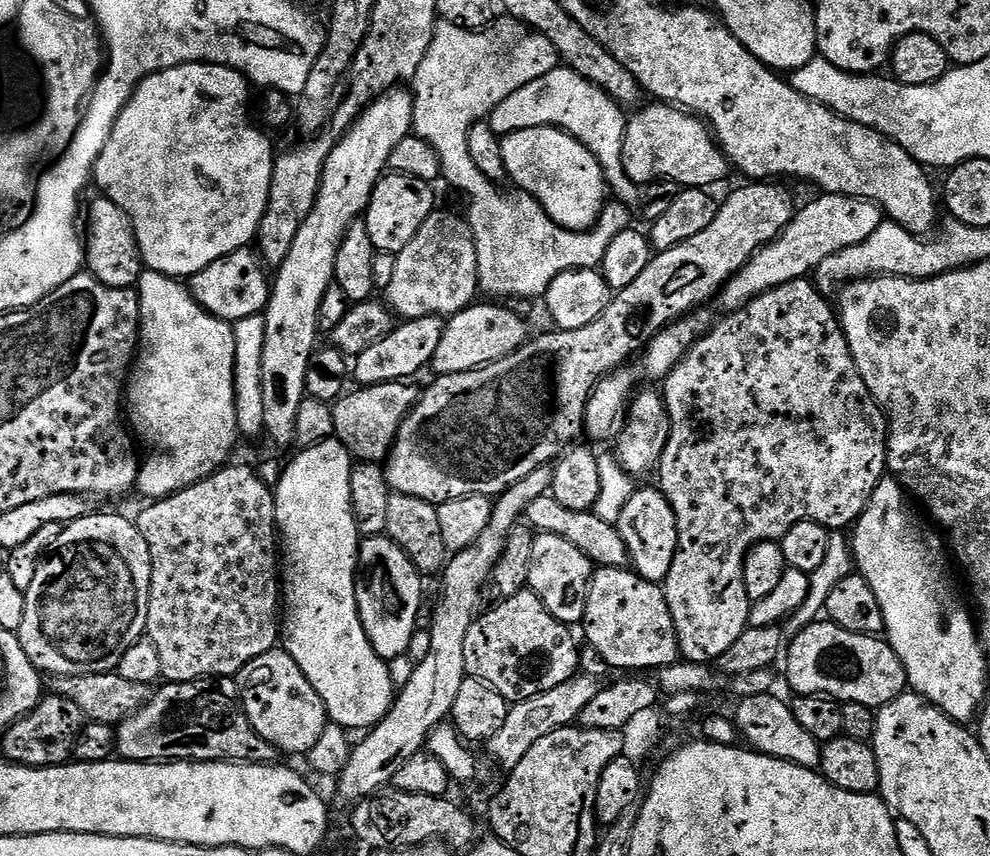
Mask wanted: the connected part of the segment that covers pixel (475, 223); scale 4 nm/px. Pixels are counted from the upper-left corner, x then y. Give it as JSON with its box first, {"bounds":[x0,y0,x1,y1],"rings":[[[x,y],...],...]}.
{"bounds":[410,18,633,298],"rings":[[[511,18],[497,19],[494,26],[487,29],[488,40],[476,40],[477,33],[470,28],[454,26],[443,22],[437,23],[432,34],[430,50],[426,50],[426,58],[422,58],[422,66],[414,74],[410,82],[412,101],[414,102],[414,118],[412,132],[418,138],[430,142],[440,159],[440,174],[443,183],[448,183],[456,192],[464,195],[468,203],[466,219],[474,234],[474,246],[478,254],[479,291],[488,298],[504,298],[500,296],[540,296],[548,291],[550,282],[563,272],[573,272],[579,268],[599,269],[606,258],[606,250],[618,234],[622,234],[633,223],[628,213],[629,205],[624,202],[605,203],[602,214],[596,219],[593,228],[584,232],[566,230],[558,226],[542,210],[540,203],[525,192],[511,190],[503,192],[497,181],[486,178],[478,166],[474,166],[474,158],[470,158],[470,146],[466,146],[466,138],[470,126],[487,121],[488,115],[495,110],[514,90],[526,86],[526,82],[534,82],[534,78],[542,78],[542,74],[550,74],[550,70],[561,67],[562,61],[558,50],[554,50],[554,42],[541,32],[534,32],[527,24]]]}

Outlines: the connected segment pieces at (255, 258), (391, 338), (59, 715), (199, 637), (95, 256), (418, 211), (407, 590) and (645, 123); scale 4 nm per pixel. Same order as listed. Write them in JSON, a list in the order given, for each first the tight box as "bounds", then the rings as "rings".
[{"bounds":[190,247,270,322],"rings":[[[251,247],[239,248],[218,258],[218,262],[210,262],[210,266],[206,266],[206,270],[190,277],[190,291],[192,297],[211,316],[235,322],[242,318],[261,315],[268,307],[270,272],[264,261]]]},{"bounds":[354,316,444,386],"rings":[[[423,316],[417,320],[404,320],[397,323],[386,338],[374,342],[370,350],[362,350],[360,356],[354,360],[354,380],[360,386],[369,384],[385,384],[386,382],[401,382],[412,378],[415,372],[427,369],[431,365],[434,350],[438,348],[438,342],[442,342],[444,325],[443,316]]]},{"bounds":[3,694,86,768],"rings":[[[48,694],[36,705],[33,712],[10,727],[3,729],[5,761],[22,764],[26,768],[55,768],[58,764],[69,763],[76,751],[76,739],[84,728],[86,718],[82,710],[65,696]]]},{"bounds":[134,464,282,684],"rings":[[[231,464],[173,496],[151,501],[134,520],[136,529],[146,538],[152,559],[146,639],[158,650],[163,679],[173,684],[235,677],[251,660],[273,651],[282,636],[276,494],[252,464]]]},{"bounds":[84,194,146,289],"rings":[[[100,194],[97,197],[88,208],[88,236],[86,232],[84,249],[87,275],[102,282],[102,286],[135,289],[146,269],[144,259],[140,256],[134,226],[127,214],[114,202],[110,202],[107,195]]]},{"bounds":[363,174,437,252],"rings":[[[385,174],[374,186],[372,197],[368,200],[368,211],[363,217],[364,224],[370,234],[370,242],[377,252],[401,252],[418,234],[422,222],[430,218],[437,207],[436,196],[432,193],[433,185],[427,180],[419,180],[413,176],[397,176]]]},{"bounds":[356,535,421,662],"rings":[[[387,535],[361,539],[356,577],[360,621],[374,650],[385,662],[405,655],[411,636],[418,629],[416,619],[420,616],[420,580],[421,572]]]},{"bounds":[622,103,730,190],"rings":[[[645,103],[639,109],[641,112],[627,121],[624,129],[622,166],[637,186],[646,185],[651,180],[672,180],[684,188],[708,190],[712,188],[711,184],[718,183],[730,172],[728,159],[705,121],[679,106],[648,103],[652,104]]]}]

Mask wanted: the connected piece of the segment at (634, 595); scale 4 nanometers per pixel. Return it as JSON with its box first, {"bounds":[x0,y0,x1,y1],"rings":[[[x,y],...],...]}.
{"bounds":[583,567,681,670],"rings":[[[597,567],[593,571],[586,598],[583,628],[583,639],[594,646],[602,658],[606,658],[609,669],[612,670],[659,670],[681,659],[663,587],[642,578],[635,570]]]}

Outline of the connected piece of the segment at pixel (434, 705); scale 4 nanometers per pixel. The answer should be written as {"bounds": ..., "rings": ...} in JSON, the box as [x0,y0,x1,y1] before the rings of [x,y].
{"bounds":[338,466,552,802],"rings":[[[545,466],[526,474],[514,486],[495,497],[492,517],[488,525],[474,543],[466,550],[455,553],[442,569],[444,581],[440,584],[440,597],[436,600],[436,609],[432,612],[430,650],[426,658],[415,665],[410,680],[402,685],[398,695],[393,699],[392,708],[373,728],[363,733],[364,741],[351,749],[349,761],[338,775],[340,796],[349,802],[363,800],[391,785],[398,766],[406,758],[414,758],[427,745],[433,729],[440,727],[452,715],[454,698],[465,678],[464,647],[466,630],[470,630],[472,621],[477,619],[476,607],[480,604],[480,587],[487,585],[492,570],[504,546],[508,541],[510,530],[521,523],[530,502],[539,496],[549,495],[552,486],[552,468]]]}

